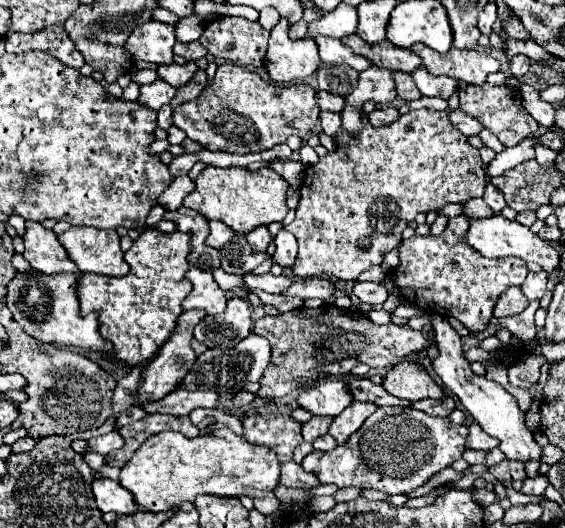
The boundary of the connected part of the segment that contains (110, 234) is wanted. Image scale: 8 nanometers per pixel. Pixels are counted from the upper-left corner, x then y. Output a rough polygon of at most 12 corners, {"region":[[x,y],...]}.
{"region":[[70,226],[58,240],[80,272],[130,270],[116,230]]}

